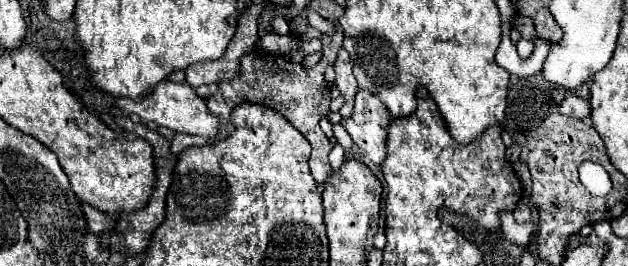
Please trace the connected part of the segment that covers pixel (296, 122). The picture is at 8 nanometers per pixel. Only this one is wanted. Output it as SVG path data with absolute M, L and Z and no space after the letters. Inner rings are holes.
M252 51L248 55L240 57L240 73L232 81L224 81L218 85L216 93L208 97L208 111L220 119L218 127L218 139L226 139L234 131L234 123L230 119L230 113L236 105L242 103L260 103L266 105L278 113L282 113L312 145L312 155L310 155L310 171L312 177L316 179L318 185L326 183L326 179L332 173L328 153L332 149L332 143L320 129L320 119L328 113L330 105L330 89L324 81L324 71L326 67L314 67L306 69L300 63L292 63L286 57L280 55L262 55L258 51Z

